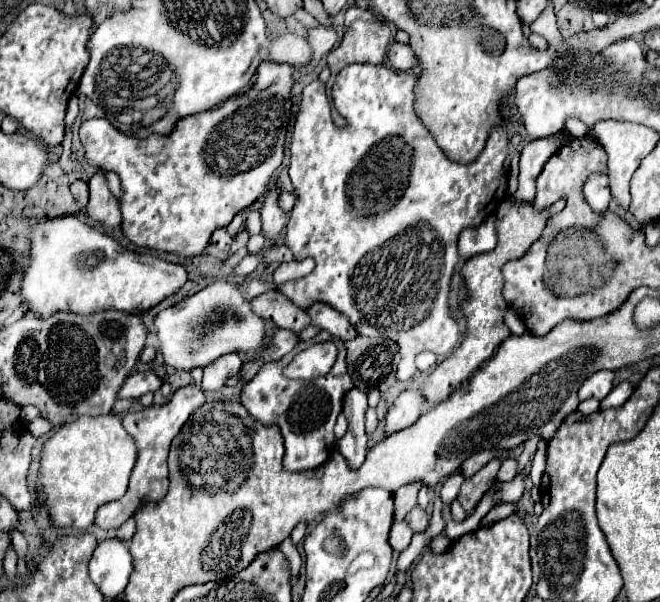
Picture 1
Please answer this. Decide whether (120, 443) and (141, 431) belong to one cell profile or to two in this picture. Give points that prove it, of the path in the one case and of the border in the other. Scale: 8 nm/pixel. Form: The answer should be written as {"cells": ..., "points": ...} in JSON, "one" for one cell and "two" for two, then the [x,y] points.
{"cells":"two","points":[[95,519],[96,513],[102,505],[115,501],[126,494],[132,469],[136,464],[137,451],[135,439],[124,429],[121,416]]}

